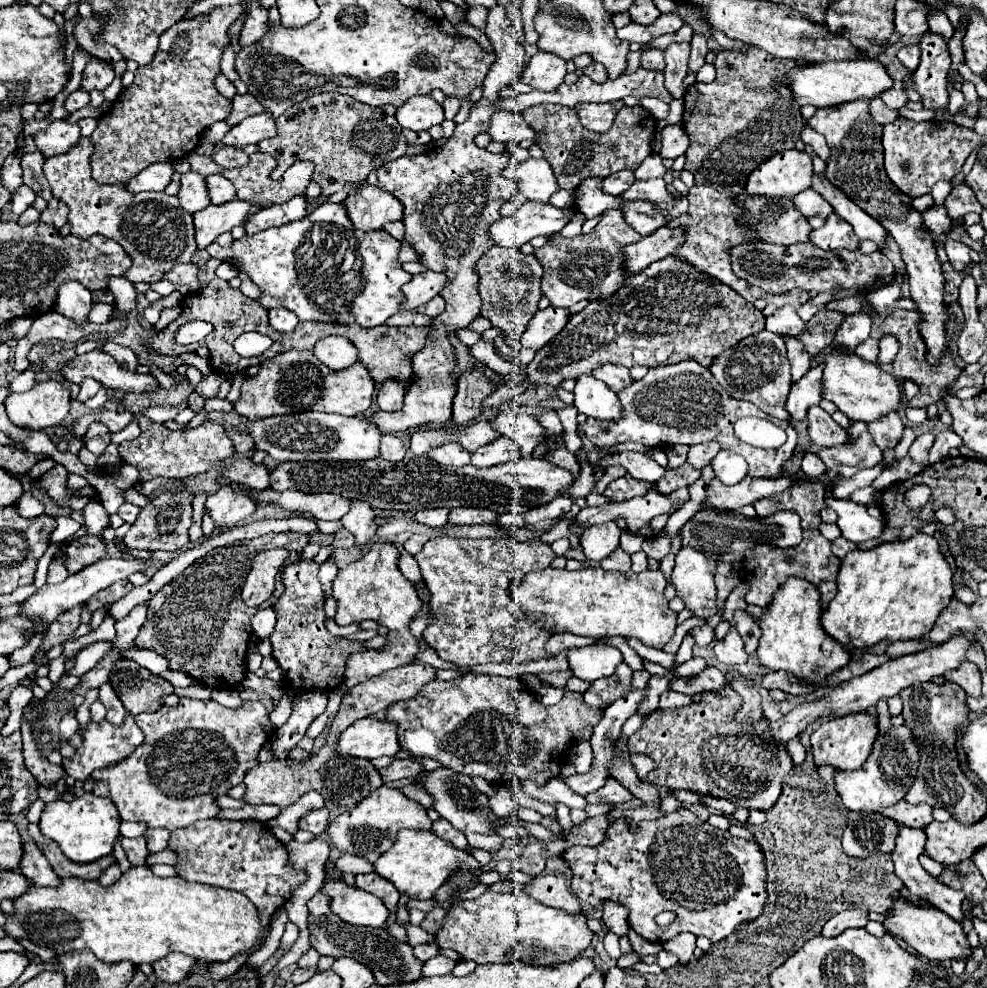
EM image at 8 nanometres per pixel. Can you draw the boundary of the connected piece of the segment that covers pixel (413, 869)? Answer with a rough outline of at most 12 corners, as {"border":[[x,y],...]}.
{"border":[[400,830],[374,870],[410,900],[430,900],[480,864],[430,830]]}

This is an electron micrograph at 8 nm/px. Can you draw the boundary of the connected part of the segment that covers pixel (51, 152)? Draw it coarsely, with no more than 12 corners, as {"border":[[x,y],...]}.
{"border":[[54,120],[34,136],[50,158],[68,152],[80,140],[80,126]]}

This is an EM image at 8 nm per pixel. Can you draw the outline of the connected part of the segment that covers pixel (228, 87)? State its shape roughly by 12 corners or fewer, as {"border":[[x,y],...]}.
{"border":[[220,74],[216,88],[226,96],[234,98],[238,94],[236,86]]}

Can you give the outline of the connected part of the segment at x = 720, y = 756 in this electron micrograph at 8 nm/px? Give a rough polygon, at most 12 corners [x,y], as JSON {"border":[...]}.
{"border":[[704,692],[656,710],[628,752],[650,782],[768,810],[792,768],[768,720]]}

